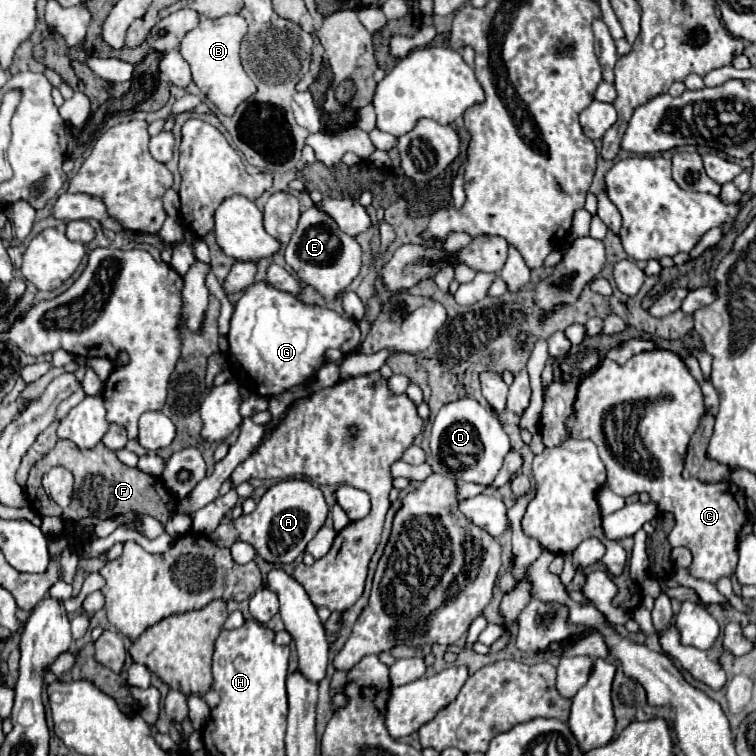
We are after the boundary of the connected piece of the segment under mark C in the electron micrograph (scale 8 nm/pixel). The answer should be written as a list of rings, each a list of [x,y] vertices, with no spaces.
[[[648,350],[648,352],[640,352],[640,354],[632,356],[624,366],[620,366],[620,364],[616,364],[616,362],[612,362],[612,360],[608,360],[608,358],[604,358],[602,364],[600,364],[590,376],[586,376],[586,378],[578,384],[578,394],[576,394],[576,400],[574,400],[574,412],[572,412],[572,414],[568,416],[568,420],[566,420],[566,428],[568,428],[568,432],[570,432],[572,438],[586,438],[586,440],[592,440],[592,442],[598,446],[598,454],[600,454],[602,462],[606,464],[606,472],[608,472],[608,482],[606,482],[606,484],[608,484],[608,488],[610,488],[612,492],[616,492],[618,496],[624,496],[624,498],[626,498],[626,496],[632,496],[632,494],[636,494],[636,492],[648,492],[650,498],[658,504],[660,512],[672,512],[672,514],[676,516],[676,526],[674,526],[674,530],[670,532],[670,544],[672,544],[674,548],[676,548],[676,546],[686,546],[686,548],[692,552],[694,560],[692,560],[692,566],[690,566],[690,574],[692,574],[694,578],[700,578],[700,580],[706,580],[706,582],[716,584],[718,578],[730,576],[730,574],[734,572],[734,568],[736,568],[736,562],[738,562],[738,552],[736,552],[736,550],[738,550],[738,532],[740,532],[740,528],[742,528],[742,524],[744,524],[744,520],[746,520],[746,502],[744,502],[744,492],[736,492],[736,496],[732,496],[732,492],[728,492],[728,488],[704,488],[704,482],[696,484],[696,480],[684,480],[684,478],[682,478],[686,448],[688,448],[688,442],[690,442],[694,430],[698,428],[698,422],[700,422],[702,414],[704,414],[704,402],[702,402],[700,384],[698,384],[696,378],[688,372],[684,360],[682,360],[678,354],[670,352],[670,350]]]

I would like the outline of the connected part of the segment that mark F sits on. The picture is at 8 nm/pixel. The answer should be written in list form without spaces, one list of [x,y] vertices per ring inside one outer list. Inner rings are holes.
[[[58,440],[58,444],[30,470],[30,476],[26,482],[26,496],[28,496],[30,508],[40,516],[52,516],[52,514],[56,516],[56,510],[52,510],[48,504],[44,506],[46,498],[42,488],[42,476],[50,472],[54,466],[64,466],[74,474],[74,498],[68,508],[62,508],[62,516],[60,516],[62,520],[78,522],[88,516],[108,520],[118,514],[146,514],[166,524],[174,516],[176,500],[170,496],[170,492],[164,488],[164,484],[158,478],[138,468],[120,464],[116,454],[104,448],[104,444],[98,444],[92,450],[80,450],[76,448],[76,444],[72,444],[72,440]]]

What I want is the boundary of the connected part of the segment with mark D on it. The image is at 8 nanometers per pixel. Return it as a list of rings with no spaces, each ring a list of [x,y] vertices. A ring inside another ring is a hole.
[[[460,398],[442,406],[438,416],[434,418],[430,450],[434,462],[442,470],[448,468],[450,476],[454,476],[456,480],[490,486],[502,466],[504,456],[510,452],[510,440],[498,416],[490,408],[480,406],[474,398]]]

